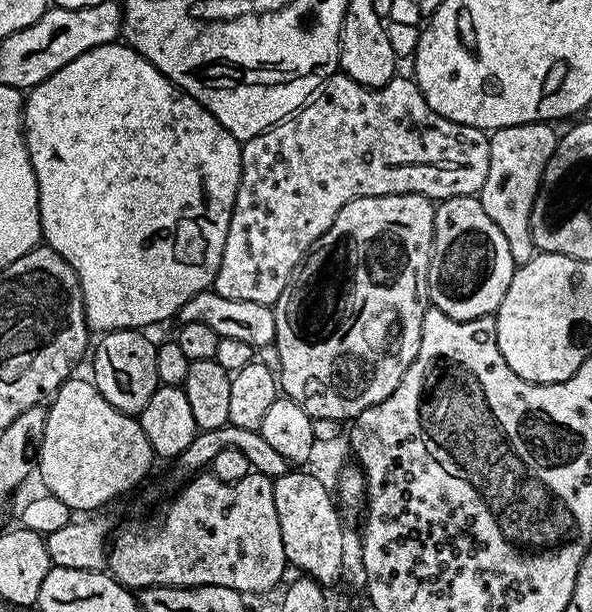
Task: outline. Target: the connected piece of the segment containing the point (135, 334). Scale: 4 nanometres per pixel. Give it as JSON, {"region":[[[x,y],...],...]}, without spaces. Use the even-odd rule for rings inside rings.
{"region":[[[121,328],[119,332],[107,332],[101,337],[94,352],[94,376],[92,383],[104,394],[116,410],[127,416],[137,417],[148,406],[148,398],[158,387],[156,374],[156,344],[146,337],[147,333],[133,328]]]}

